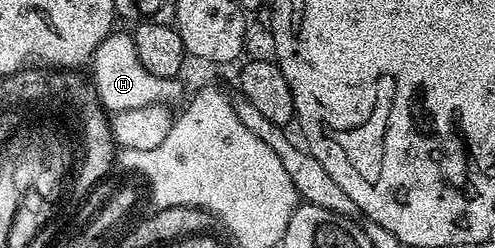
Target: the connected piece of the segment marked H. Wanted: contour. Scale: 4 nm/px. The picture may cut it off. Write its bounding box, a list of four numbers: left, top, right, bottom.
[92,30,183,113]

